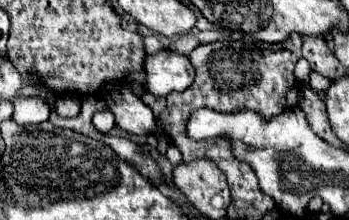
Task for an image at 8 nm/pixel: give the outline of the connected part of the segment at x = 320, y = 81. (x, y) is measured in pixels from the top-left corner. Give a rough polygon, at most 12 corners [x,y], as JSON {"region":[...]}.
{"region":[[310,73],[310,87],[314,91],[326,91],[330,79],[324,75]]}

